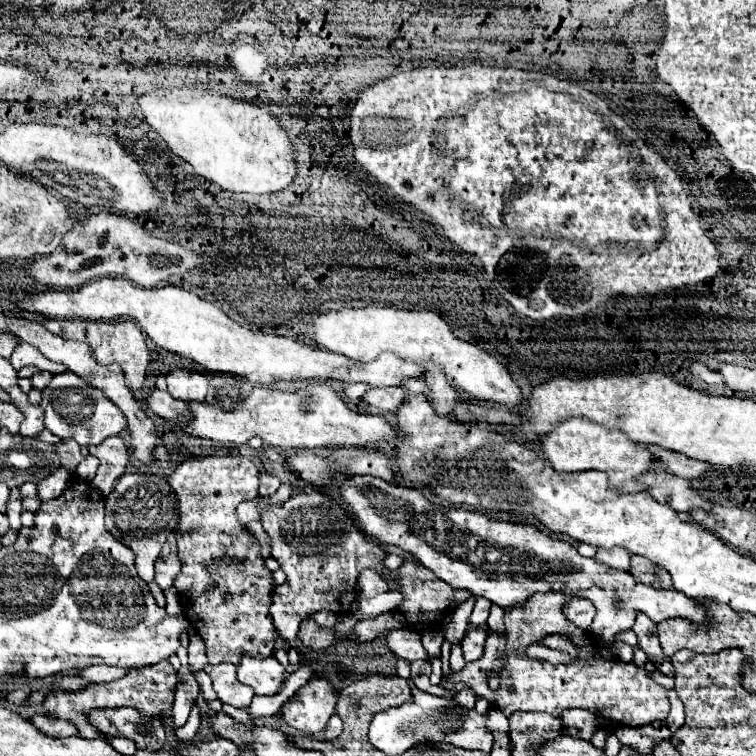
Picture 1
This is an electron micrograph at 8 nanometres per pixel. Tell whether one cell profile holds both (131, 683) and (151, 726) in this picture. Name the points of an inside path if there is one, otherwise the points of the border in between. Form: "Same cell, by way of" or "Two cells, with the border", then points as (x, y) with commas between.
Two cells, with the border (87, 718), (86, 714), (93, 709), (124, 706), (138, 709), (144, 716), (162, 717)

